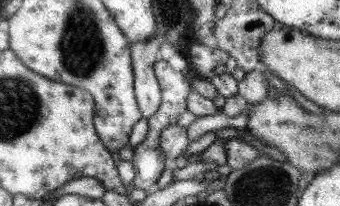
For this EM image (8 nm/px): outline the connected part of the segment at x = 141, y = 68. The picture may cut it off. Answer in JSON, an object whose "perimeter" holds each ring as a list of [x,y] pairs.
{"perimeter":[[[157,34],[149,41],[129,44],[133,72],[133,97],[143,118],[149,118],[160,105],[160,89],[154,76],[154,63],[160,59]]]}

